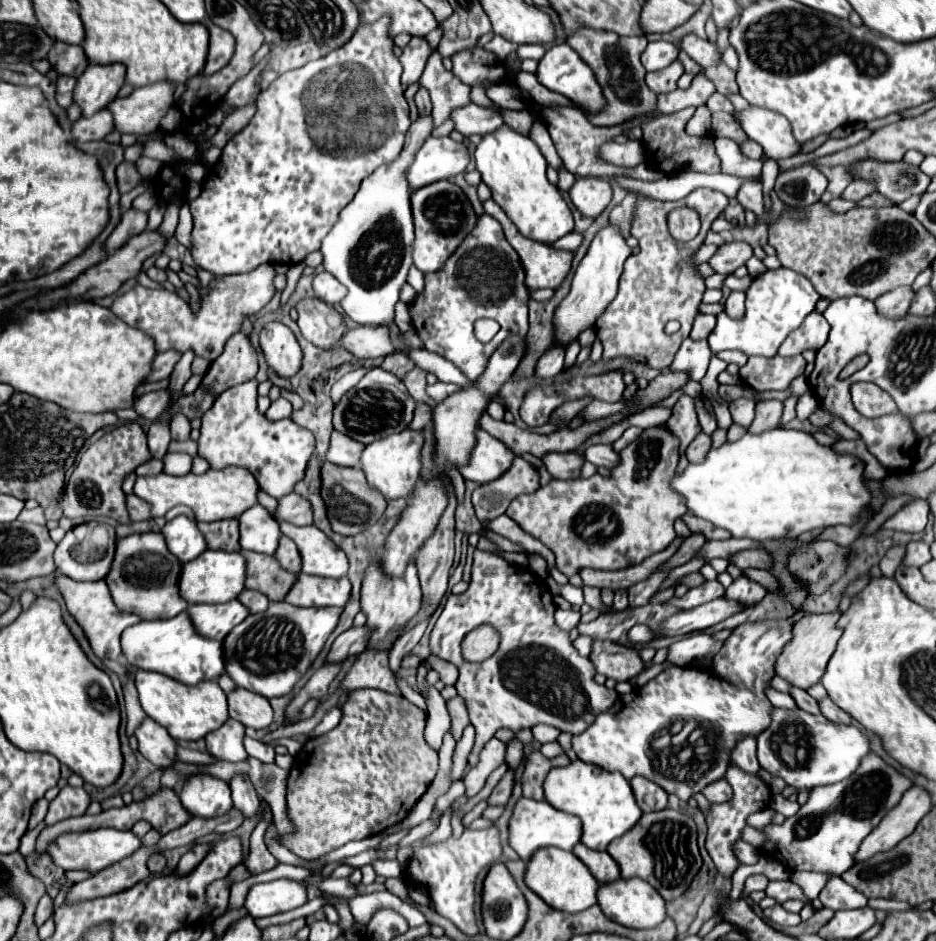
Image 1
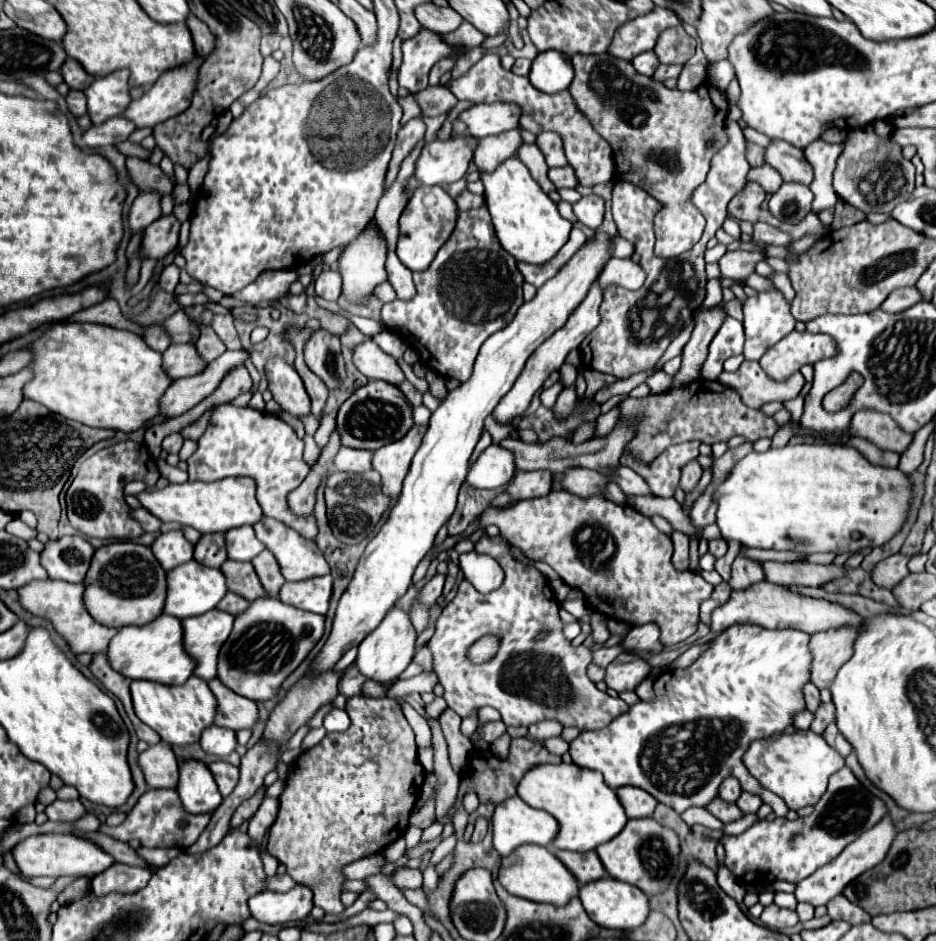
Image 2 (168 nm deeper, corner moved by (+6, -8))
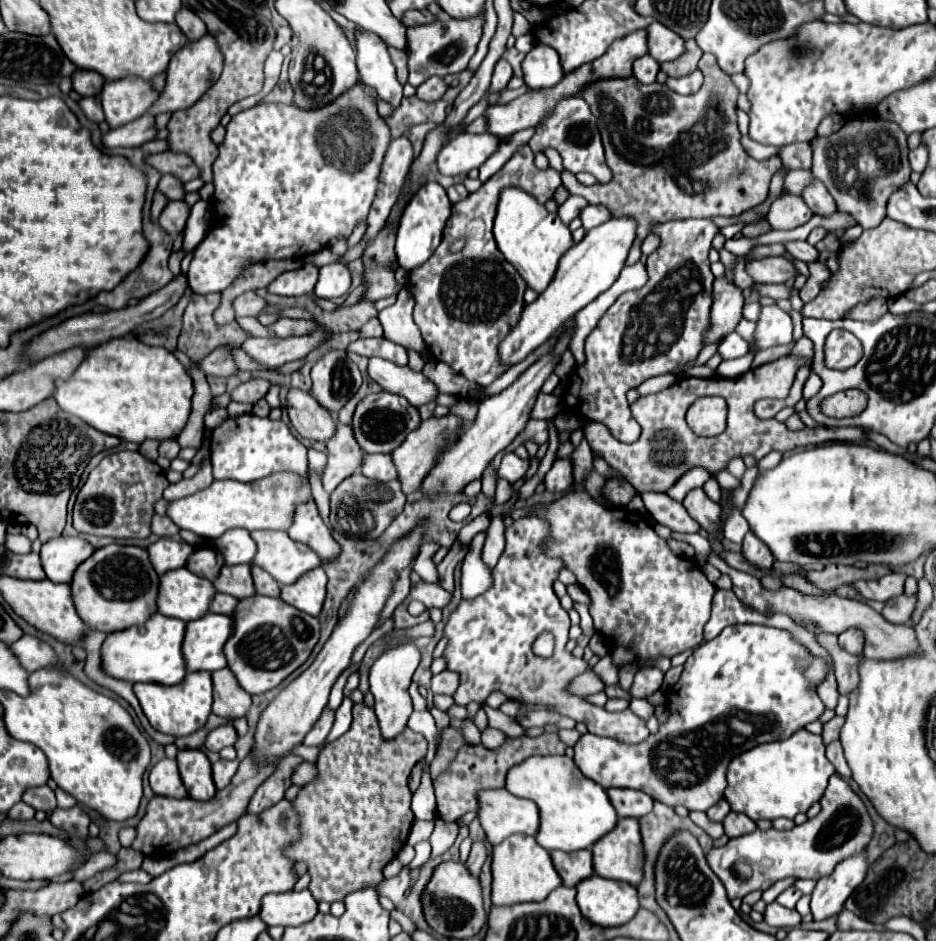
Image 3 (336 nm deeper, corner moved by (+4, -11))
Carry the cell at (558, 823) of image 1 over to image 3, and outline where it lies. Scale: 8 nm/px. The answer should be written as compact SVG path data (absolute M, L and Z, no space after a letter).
M506 789L480 791L478 819L492 845L498 845L514 833L538 833L538 807L534 801L516 797Z

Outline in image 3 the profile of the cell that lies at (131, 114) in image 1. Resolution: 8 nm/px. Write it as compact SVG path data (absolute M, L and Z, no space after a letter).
M206 33L202 39L198 39L198 43L188 43L186 47L182 47L182 51L178 51L178 55L174 55L174 59L170 59L166 87L148 113L150 115L158 115L164 111L174 113L174 111L192 107L206 93L206 89L216 83L218 75L222 73L222 65L224 65L224 59L214 35Z

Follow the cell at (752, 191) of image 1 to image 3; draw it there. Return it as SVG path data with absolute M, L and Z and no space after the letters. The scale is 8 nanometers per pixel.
M792 241L792 243L786 243L786 249L788 249L788 253L794 257L794 259L800 259L800 261L804 261L804 263L814 263L814 261L818 261L818 251L816 251L816 247L812 247L812 245L808 245L806 241Z

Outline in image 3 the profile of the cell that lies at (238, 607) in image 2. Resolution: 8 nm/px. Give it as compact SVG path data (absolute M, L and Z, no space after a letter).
M216 593L214 595L214 603L210 603L210 613L222 613L222 615L232 615L234 607L236 607L236 599L226 595L226 593Z

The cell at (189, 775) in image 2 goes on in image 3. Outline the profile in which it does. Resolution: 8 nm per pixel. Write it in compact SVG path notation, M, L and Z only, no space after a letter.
M182 749L178 751L176 761L188 795L196 801L212 799L216 787L212 783L212 767L208 757L200 749Z

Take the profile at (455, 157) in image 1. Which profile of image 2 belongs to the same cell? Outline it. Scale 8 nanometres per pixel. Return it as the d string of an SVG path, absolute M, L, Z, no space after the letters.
M452 136L450 140L432 140L422 148L420 158L416 160L414 178L418 184L452 184L460 180L468 162L472 160L472 152L476 148L476 138L472 136Z

